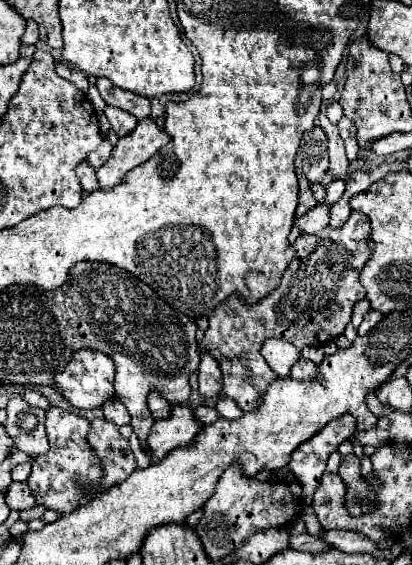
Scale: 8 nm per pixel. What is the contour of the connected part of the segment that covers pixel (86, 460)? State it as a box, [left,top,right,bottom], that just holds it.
[27,405,101,515]

